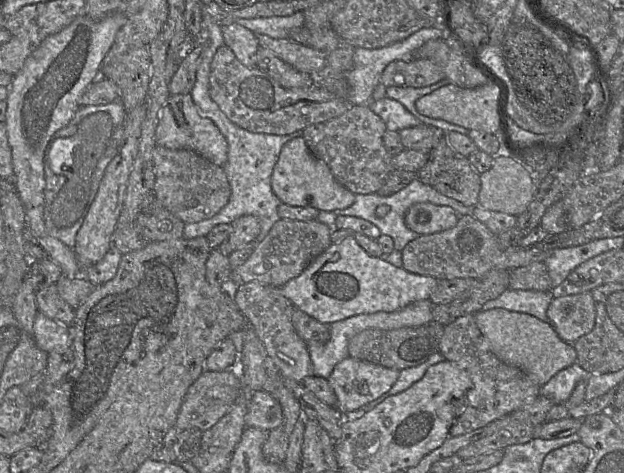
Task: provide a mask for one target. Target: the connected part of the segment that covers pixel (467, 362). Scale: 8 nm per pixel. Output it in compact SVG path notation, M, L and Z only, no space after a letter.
M474 314L458 317L447 324L439 344L439 353L446 361L465 370L472 381L464 398L464 407L455 418L449 436L461 436L530 404L540 394L540 386L520 369L499 360L479 330Z

